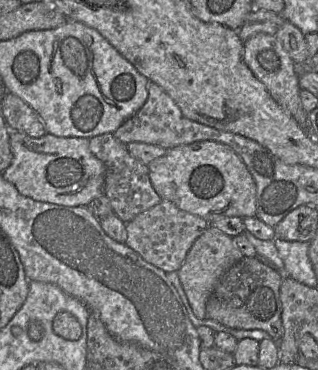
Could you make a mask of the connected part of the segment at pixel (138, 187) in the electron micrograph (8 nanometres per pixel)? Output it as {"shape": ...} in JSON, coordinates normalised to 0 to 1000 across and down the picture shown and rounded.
{"shape":[[[355,359],[280,373],[280,403],[327,443],[324,522],[343,541],[355,576],[390,603],[509,541],[475,497],[465,449],[421,427],[399,405],[396,389],[362,373]]]}

